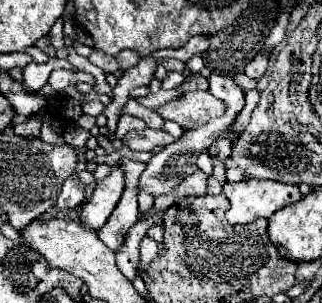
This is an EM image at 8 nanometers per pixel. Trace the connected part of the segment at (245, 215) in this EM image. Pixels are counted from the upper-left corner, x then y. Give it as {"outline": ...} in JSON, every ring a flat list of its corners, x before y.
{"outline":[[244,179,226,183,224,195,230,201,226,219,230,223,252,223,258,217,270,217,280,207,298,201,300,189,292,183,276,183,272,179]]}

